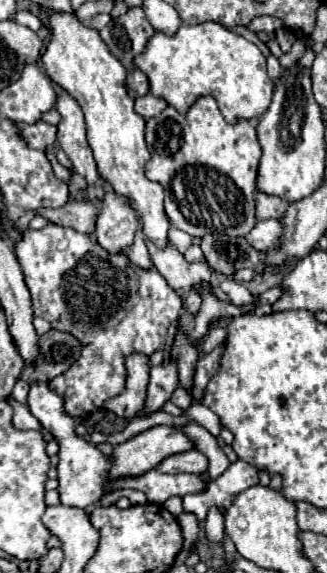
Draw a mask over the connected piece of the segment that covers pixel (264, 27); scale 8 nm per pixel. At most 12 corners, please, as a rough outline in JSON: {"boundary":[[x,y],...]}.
{"boundary":[[257,16],[247,24],[251,32],[277,32],[283,22]]}

